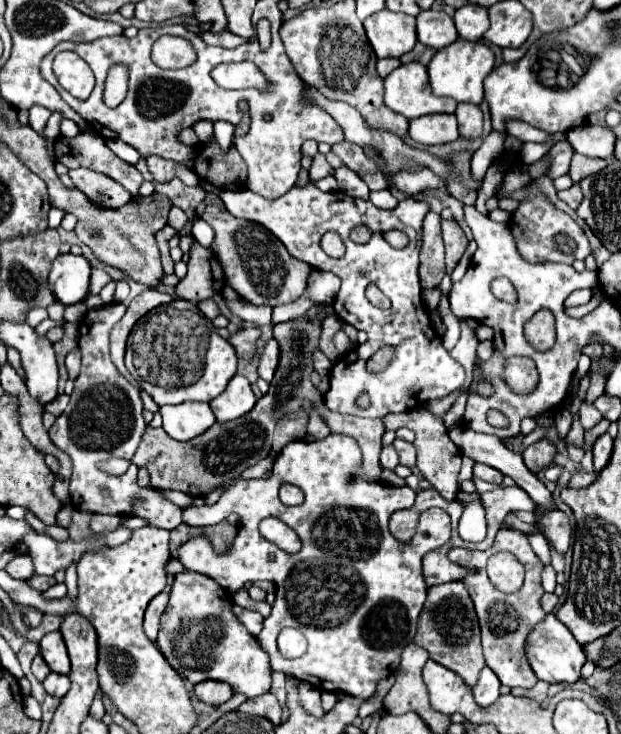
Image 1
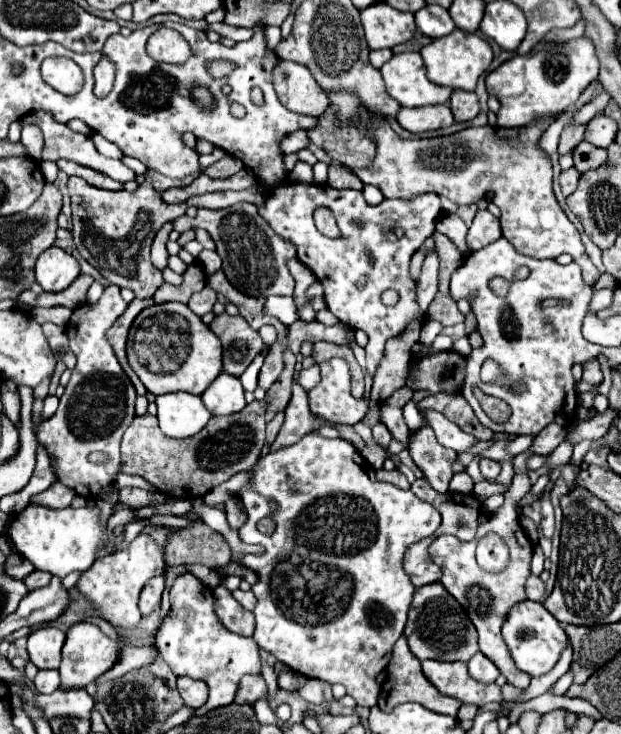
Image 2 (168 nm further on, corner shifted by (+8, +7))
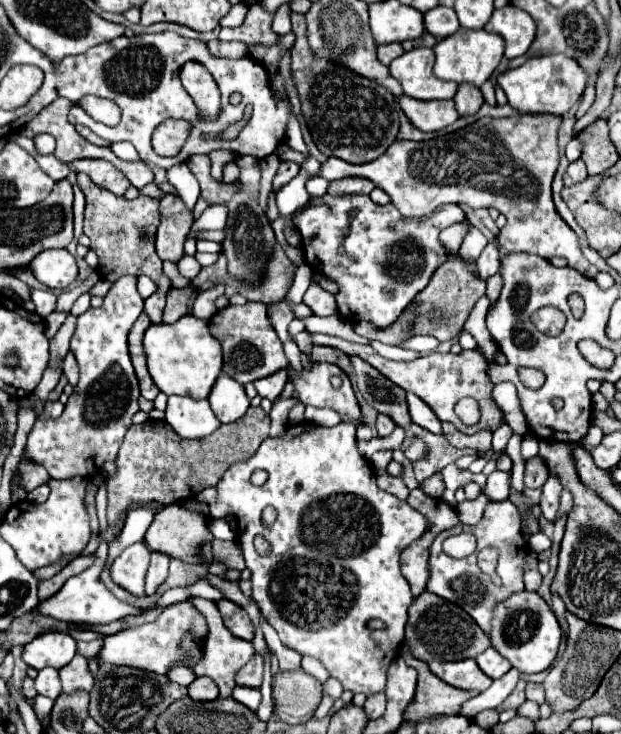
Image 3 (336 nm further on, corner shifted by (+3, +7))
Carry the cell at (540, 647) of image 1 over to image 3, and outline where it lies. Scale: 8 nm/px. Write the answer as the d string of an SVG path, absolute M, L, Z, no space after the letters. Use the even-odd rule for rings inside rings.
M522 591L508 597L504 603L498 603L492 619L490 639L492 647L502 657L506 657L520 673L540 673L550 669L550 665L554 663L562 641L562 631L548 603L538 593Z

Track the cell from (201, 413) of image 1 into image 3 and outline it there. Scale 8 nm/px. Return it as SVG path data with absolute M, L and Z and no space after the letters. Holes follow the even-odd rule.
M180 395L168 397L166 421L182 439L202 439L208 437L216 427L220 427L220 421L212 413L206 399L198 401Z

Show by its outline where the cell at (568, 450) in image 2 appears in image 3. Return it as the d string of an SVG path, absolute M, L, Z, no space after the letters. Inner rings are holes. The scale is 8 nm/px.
M550 473L548 481L542 487L542 499L540 499L540 507L542 507L542 515L548 521L556 521L556 513L558 513L558 505L560 505L560 493L563 486L560 479L556 477L556 473Z

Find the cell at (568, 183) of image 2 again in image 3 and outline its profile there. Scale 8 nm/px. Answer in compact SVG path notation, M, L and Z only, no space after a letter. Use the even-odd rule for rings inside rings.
M578 159L578 161L574 161L574 163L570 163L568 165L568 169L566 169L566 173L564 173L564 185L568 187L568 185L574 185L574 183L578 183L578 181L584 181L588 175L586 175L586 165L584 165L584 161L582 159Z

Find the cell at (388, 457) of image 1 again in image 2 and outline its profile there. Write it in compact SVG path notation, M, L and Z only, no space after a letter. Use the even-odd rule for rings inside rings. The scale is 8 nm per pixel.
M375 423L375 425L373 425L373 439L375 439L379 445L387 447L389 441L391 441L391 433L389 433L389 429L387 429L383 423Z

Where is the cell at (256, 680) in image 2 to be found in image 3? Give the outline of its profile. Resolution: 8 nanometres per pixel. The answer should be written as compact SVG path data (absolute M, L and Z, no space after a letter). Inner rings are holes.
M256 655L248 665L244 665L238 675L236 675L236 685L240 687L250 687L250 689L260 689L262 685L262 675L264 675L264 659Z

